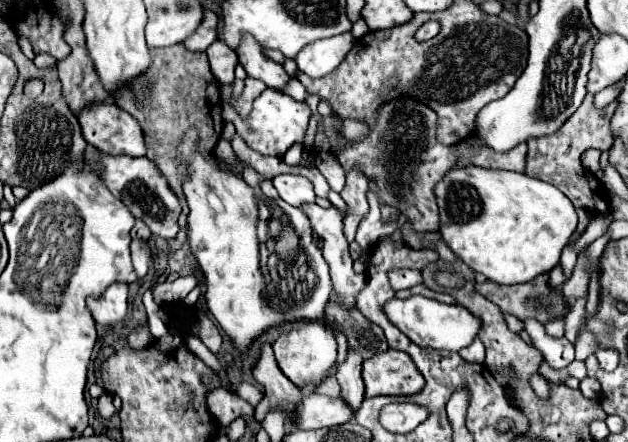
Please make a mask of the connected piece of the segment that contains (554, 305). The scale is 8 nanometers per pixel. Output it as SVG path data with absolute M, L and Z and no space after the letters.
M547 275L535 277L529 283L519 285L497 285L493 281L475 283L475 291L493 301L501 311L511 313L519 319L533 317L539 323L565 315L565 299L547 285Z

